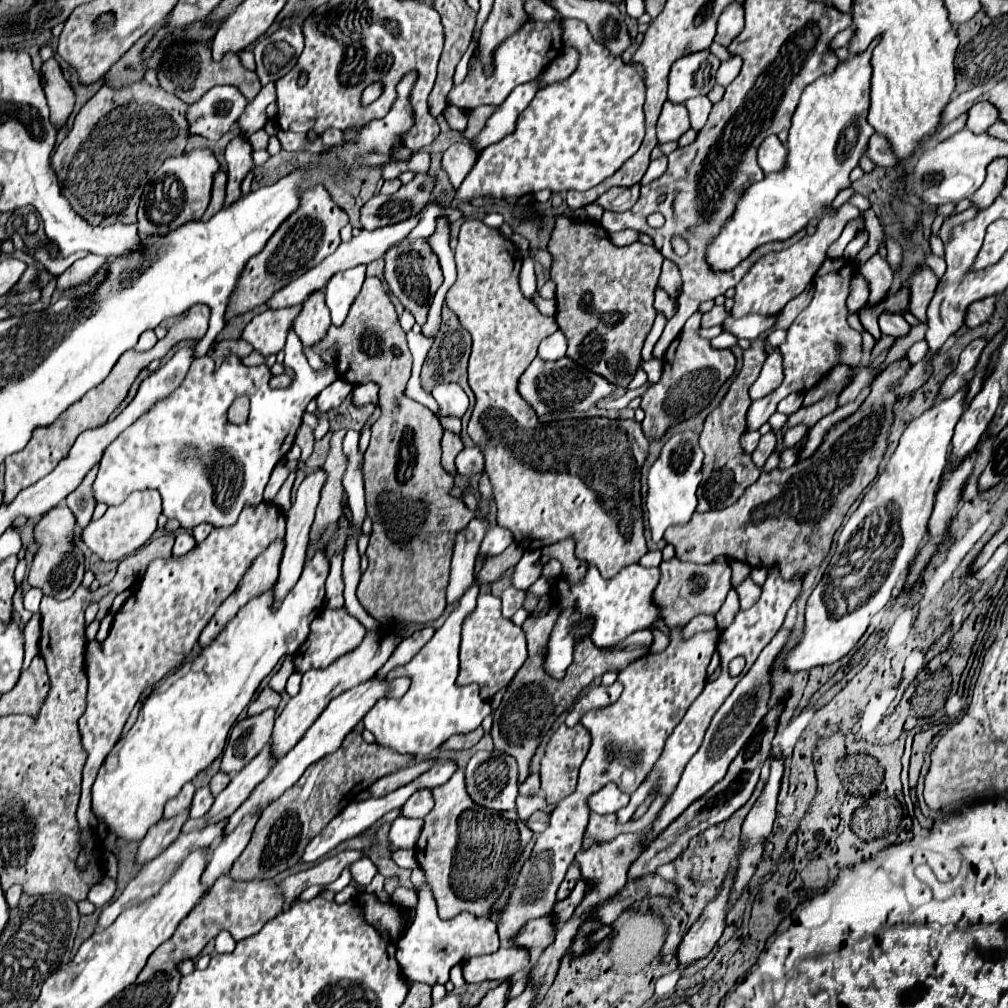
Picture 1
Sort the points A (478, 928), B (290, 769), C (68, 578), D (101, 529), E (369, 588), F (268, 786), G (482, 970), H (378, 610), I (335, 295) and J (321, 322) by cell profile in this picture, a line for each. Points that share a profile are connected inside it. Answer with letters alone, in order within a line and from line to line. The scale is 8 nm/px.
A
B F
C
D
E H
G
I
J

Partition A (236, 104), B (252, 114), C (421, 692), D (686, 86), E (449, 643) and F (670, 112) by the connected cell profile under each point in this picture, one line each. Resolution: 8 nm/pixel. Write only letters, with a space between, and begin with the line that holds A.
A
B
C E
D
F

